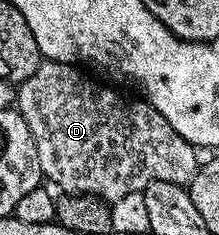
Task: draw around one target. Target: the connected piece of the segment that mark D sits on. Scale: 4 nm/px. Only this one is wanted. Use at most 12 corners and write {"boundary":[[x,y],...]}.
{"boundary":[[40,61],[18,84],[48,184],[108,205],[200,152],[142,98]]}

